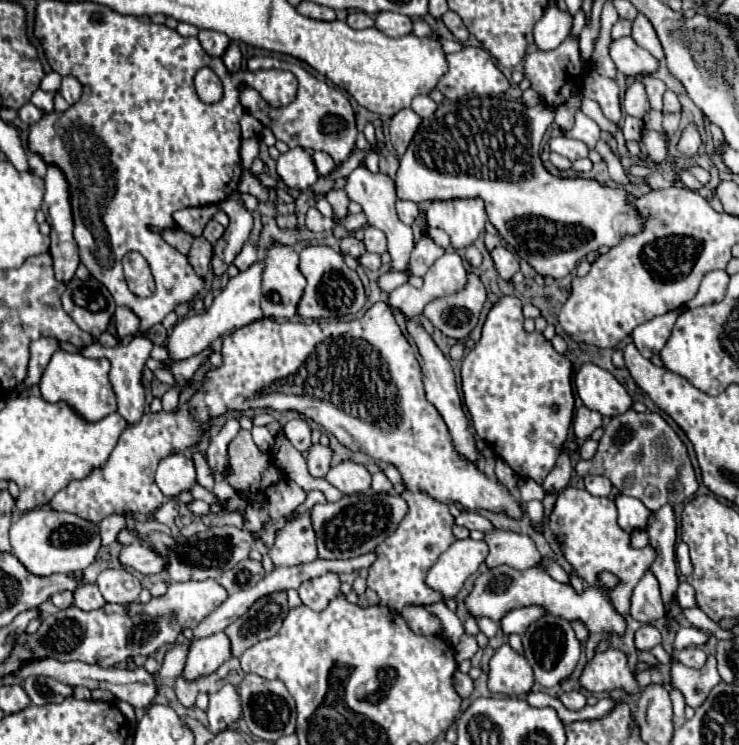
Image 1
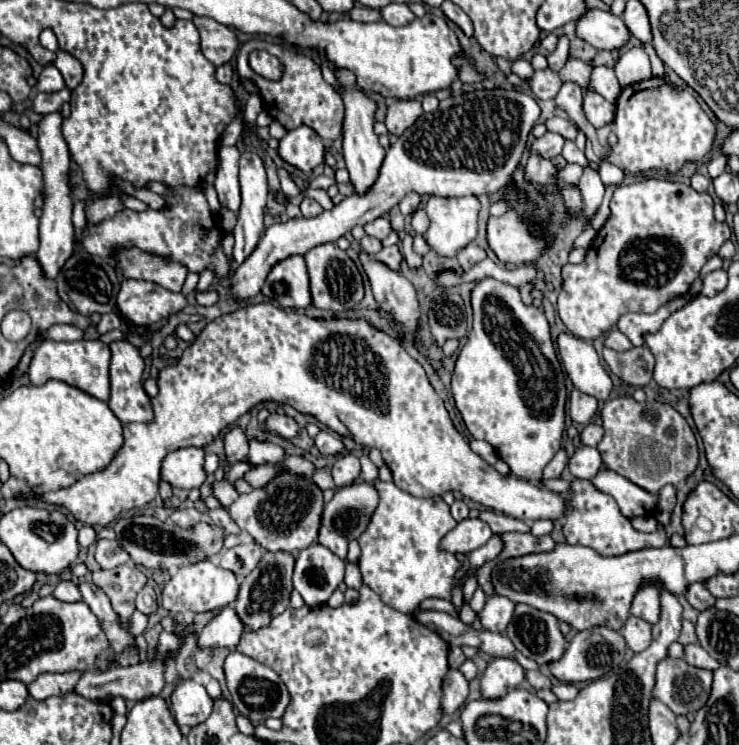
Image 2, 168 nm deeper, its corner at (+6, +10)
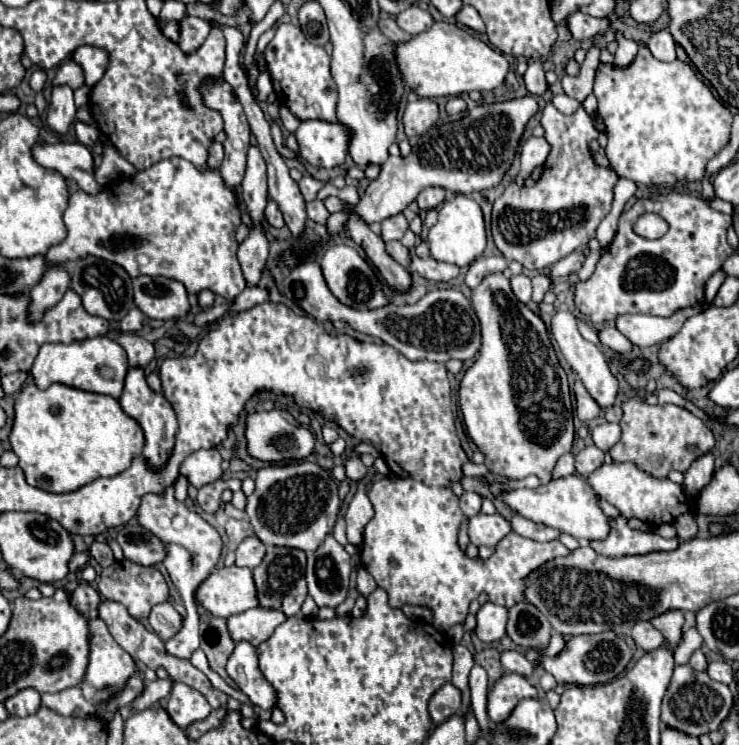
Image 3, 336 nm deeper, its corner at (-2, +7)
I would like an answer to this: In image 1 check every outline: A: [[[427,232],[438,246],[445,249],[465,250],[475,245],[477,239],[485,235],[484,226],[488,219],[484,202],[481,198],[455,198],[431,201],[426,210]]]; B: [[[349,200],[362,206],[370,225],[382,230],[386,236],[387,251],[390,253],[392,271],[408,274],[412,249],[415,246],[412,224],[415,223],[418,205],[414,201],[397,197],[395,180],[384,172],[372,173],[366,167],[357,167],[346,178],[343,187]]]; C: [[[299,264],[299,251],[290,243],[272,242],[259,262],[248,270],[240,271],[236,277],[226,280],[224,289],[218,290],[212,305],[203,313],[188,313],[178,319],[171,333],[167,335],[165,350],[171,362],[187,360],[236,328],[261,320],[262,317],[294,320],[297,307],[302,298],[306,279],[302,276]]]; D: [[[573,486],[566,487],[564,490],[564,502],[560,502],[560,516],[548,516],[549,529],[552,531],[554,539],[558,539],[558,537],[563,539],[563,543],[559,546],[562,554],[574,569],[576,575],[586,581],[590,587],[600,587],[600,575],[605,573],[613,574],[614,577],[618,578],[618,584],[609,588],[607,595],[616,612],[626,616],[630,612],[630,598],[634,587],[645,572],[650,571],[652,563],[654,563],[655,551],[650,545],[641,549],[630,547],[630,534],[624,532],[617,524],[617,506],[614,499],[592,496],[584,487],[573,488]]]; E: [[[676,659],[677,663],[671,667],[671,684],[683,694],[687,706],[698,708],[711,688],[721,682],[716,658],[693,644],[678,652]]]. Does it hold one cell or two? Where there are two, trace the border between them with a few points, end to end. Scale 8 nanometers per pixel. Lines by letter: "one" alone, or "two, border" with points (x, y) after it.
A: two, border (427, 227), (441, 228), (449, 237), (452, 247)
B: two, border (397, 197), (394, 200), (394, 209), (397, 217), (403, 223), (410, 226)
C: two, border (261, 259), (259, 306), (263, 316)
D: one
E: two, border (708, 655), (701, 666), (688, 666), (677, 663)

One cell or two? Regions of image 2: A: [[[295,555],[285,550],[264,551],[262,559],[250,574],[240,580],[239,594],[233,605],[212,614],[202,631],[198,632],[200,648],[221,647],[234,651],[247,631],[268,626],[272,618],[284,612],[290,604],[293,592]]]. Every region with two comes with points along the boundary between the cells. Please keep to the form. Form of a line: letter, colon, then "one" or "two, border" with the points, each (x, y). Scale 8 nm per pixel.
A: two, border (233, 605), (238, 617), (247, 630)

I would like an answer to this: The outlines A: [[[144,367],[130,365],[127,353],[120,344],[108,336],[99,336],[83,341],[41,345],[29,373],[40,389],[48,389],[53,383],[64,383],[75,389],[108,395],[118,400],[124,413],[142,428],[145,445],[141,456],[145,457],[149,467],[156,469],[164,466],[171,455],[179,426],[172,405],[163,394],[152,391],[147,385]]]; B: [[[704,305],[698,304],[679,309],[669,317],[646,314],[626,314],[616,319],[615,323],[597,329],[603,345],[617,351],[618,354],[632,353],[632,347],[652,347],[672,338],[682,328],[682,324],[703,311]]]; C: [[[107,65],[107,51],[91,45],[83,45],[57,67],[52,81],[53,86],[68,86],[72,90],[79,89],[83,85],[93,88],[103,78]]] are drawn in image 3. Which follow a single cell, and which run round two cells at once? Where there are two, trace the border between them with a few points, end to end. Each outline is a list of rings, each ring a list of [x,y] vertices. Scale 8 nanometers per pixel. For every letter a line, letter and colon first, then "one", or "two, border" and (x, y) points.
A: two, border (130, 365), (125, 373), (123, 387), (118, 399)
B: two, border (614, 323), (623, 334), (634, 345)
C: two, border (69, 57), (81, 68), (85, 84)

